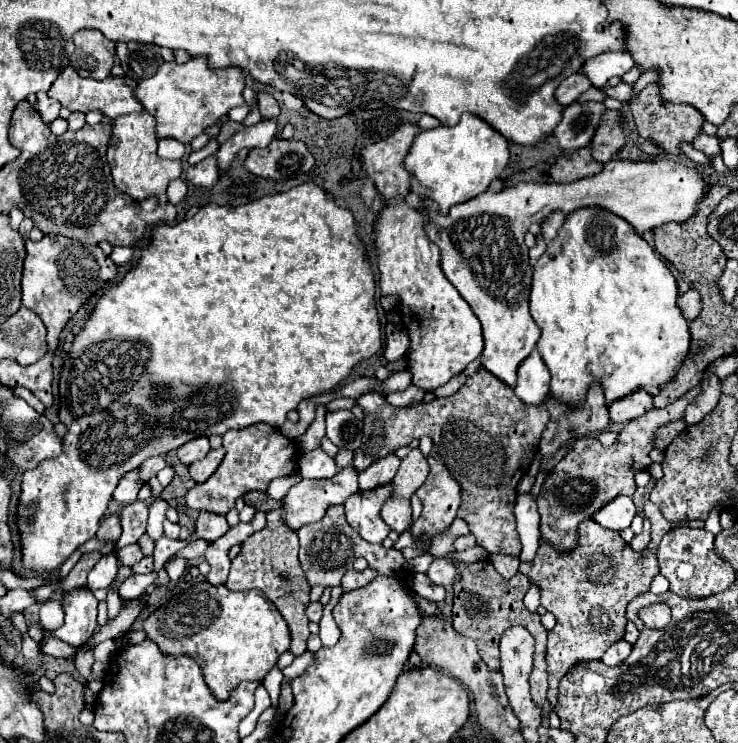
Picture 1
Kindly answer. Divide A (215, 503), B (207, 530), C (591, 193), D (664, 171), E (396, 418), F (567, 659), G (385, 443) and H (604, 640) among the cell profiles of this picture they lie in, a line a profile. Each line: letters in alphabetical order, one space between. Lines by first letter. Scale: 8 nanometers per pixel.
A
B
C D
E G
F H

